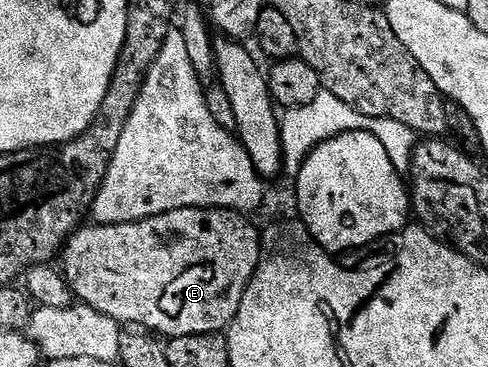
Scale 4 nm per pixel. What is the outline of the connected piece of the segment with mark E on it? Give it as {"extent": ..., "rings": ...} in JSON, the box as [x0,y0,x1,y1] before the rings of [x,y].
{"extent":[62,209,260,339],"rings":[[[179,209],[178,211],[166,211],[162,215],[147,217],[144,221],[131,221],[121,225],[88,223],[69,236],[62,250],[62,258],[64,257],[62,276],[71,289],[73,298],[79,304],[86,305],[88,308],[101,313],[121,327],[153,329],[153,331],[148,331],[153,334],[161,333],[164,339],[185,337],[186,335],[206,335],[207,333],[220,335],[227,330],[236,317],[238,307],[242,303],[242,295],[246,291],[250,279],[256,273],[256,268],[260,262],[260,233],[248,221],[251,220],[245,219],[239,213],[233,213],[231,209]]]}

